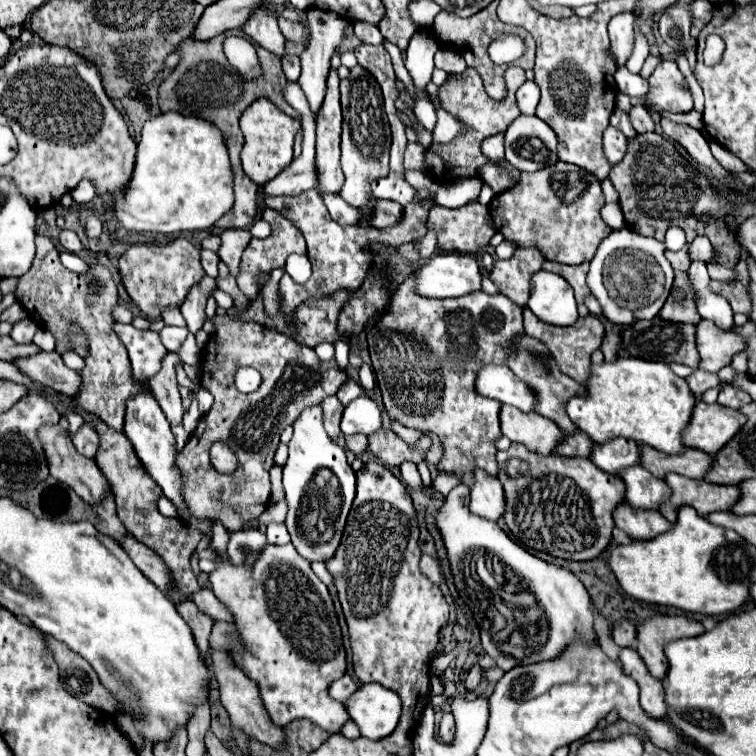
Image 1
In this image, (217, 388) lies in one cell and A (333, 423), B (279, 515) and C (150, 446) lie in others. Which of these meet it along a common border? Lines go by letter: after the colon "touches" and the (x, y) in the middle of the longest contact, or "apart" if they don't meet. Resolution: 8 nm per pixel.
A: touches (327, 397)
B: touches (257, 517)
C: touches (182, 492)

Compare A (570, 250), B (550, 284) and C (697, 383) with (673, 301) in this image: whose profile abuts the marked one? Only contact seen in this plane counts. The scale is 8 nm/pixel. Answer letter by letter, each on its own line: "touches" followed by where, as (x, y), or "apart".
A: apart
B: apart
C: apart

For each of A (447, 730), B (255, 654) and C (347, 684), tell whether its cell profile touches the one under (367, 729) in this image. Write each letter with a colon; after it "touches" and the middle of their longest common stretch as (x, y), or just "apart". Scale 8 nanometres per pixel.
A: apart
B: touches (347, 712)
C: touches (350, 695)

